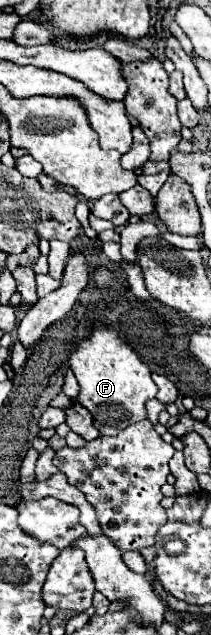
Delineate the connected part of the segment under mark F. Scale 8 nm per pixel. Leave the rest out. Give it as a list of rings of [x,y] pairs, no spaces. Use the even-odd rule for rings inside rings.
[[[99,324],[71,356],[71,370],[81,386],[77,400],[91,412],[93,424],[101,436],[113,436],[127,424],[147,418],[145,404],[155,398],[157,386],[151,378],[149,366],[139,360],[117,332]]]

